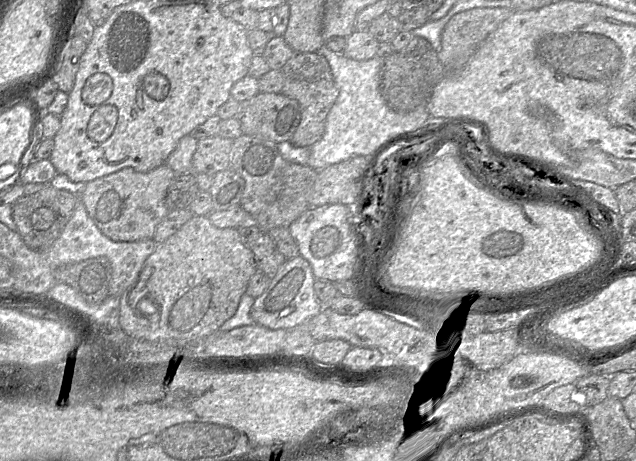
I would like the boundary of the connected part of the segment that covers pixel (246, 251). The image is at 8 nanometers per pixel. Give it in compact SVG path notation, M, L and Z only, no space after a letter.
M193 215L177 232L156 245L137 281L119 297L119 326L135 339L196 345L216 333L235 314L248 282L256 272L254 255L237 228L218 228L208 216Z

